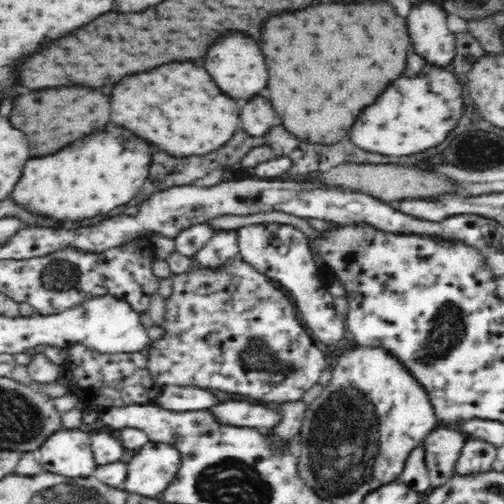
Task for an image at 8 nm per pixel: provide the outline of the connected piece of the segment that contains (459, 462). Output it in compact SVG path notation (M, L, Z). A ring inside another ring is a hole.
M468 438L468 442L464 442L456 459L453 474L469 475L488 472L491 470L491 464L496 455L497 449L491 444L480 439Z

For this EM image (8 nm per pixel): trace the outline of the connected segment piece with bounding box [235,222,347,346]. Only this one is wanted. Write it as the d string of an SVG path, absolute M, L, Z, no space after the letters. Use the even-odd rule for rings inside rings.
M278 222L242 226L235 233L242 260L288 290L288 294L294 298L298 318L304 322L316 342L322 342L324 346L336 346L344 338L347 326L344 320L336 316L334 296L328 292L328 284L324 284L322 274L312 260L307 237L296 227Z

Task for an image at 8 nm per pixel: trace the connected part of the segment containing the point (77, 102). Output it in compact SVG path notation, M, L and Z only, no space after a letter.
M60 88L50 92L26 94L22 98L22 106L18 106L18 114L12 114L12 126L26 134L30 144L30 156L46 156L56 154L58 150L70 146L76 140L86 138L88 134L100 132L110 122L110 98L94 92L90 88Z

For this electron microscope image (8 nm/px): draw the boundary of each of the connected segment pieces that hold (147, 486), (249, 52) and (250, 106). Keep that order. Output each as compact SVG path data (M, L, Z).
M150 442L126 464L128 474L121 489L130 494L155 497L169 485L178 465L177 450L174 452L170 446Z
M234 33L226 35L217 42L218 46L214 46L214 50L210 50L210 54L206 56L204 66L214 78L214 82L218 84L218 88L232 100L250 100L258 96L268 86L268 70L266 70L260 46L256 46L248 38L234 36Z
M262 96L244 104L240 112L240 126L248 136L264 136L276 126L276 122L278 114L274 114L272 106Z

